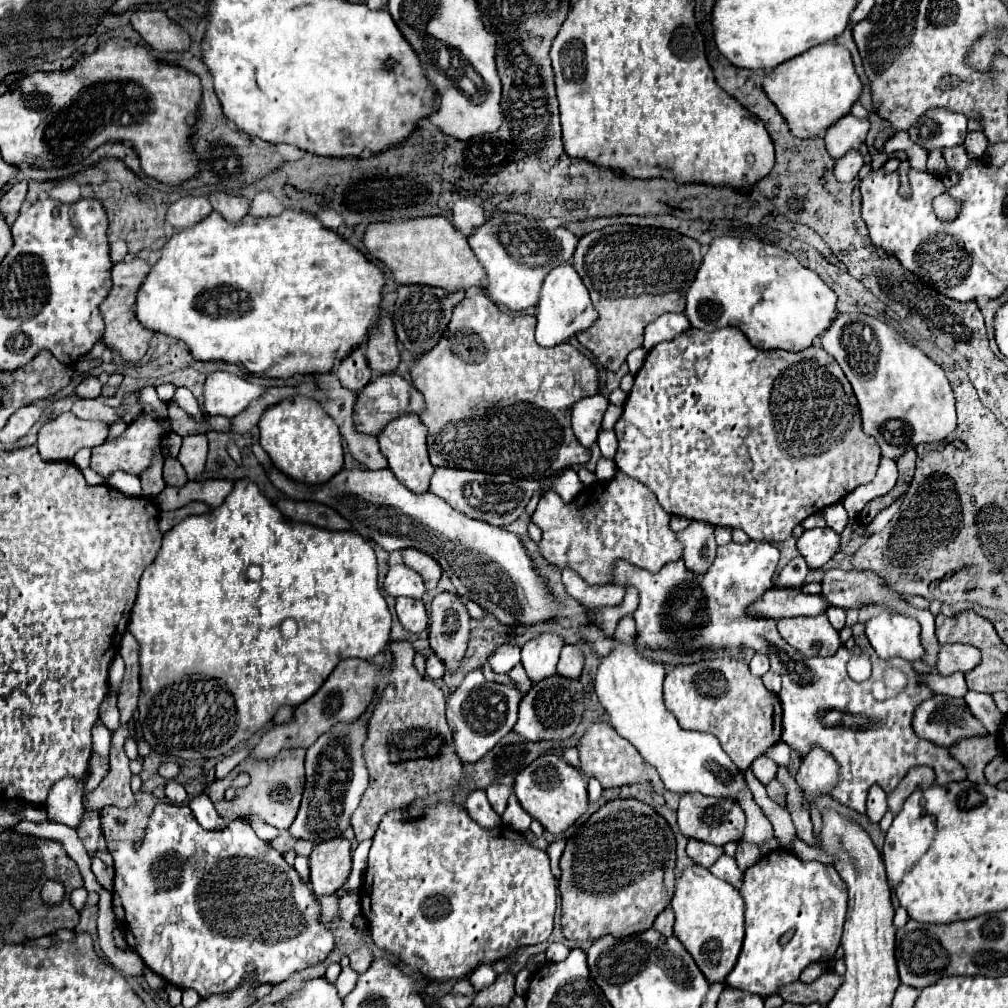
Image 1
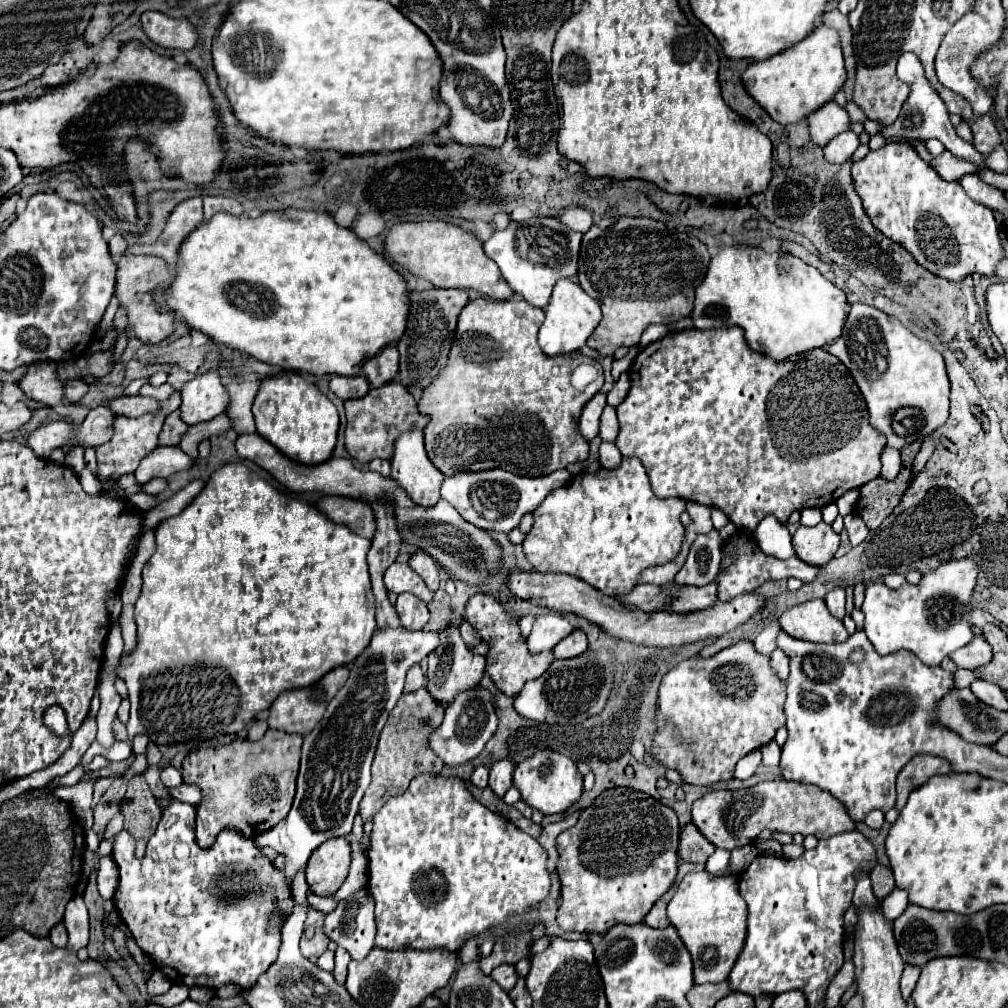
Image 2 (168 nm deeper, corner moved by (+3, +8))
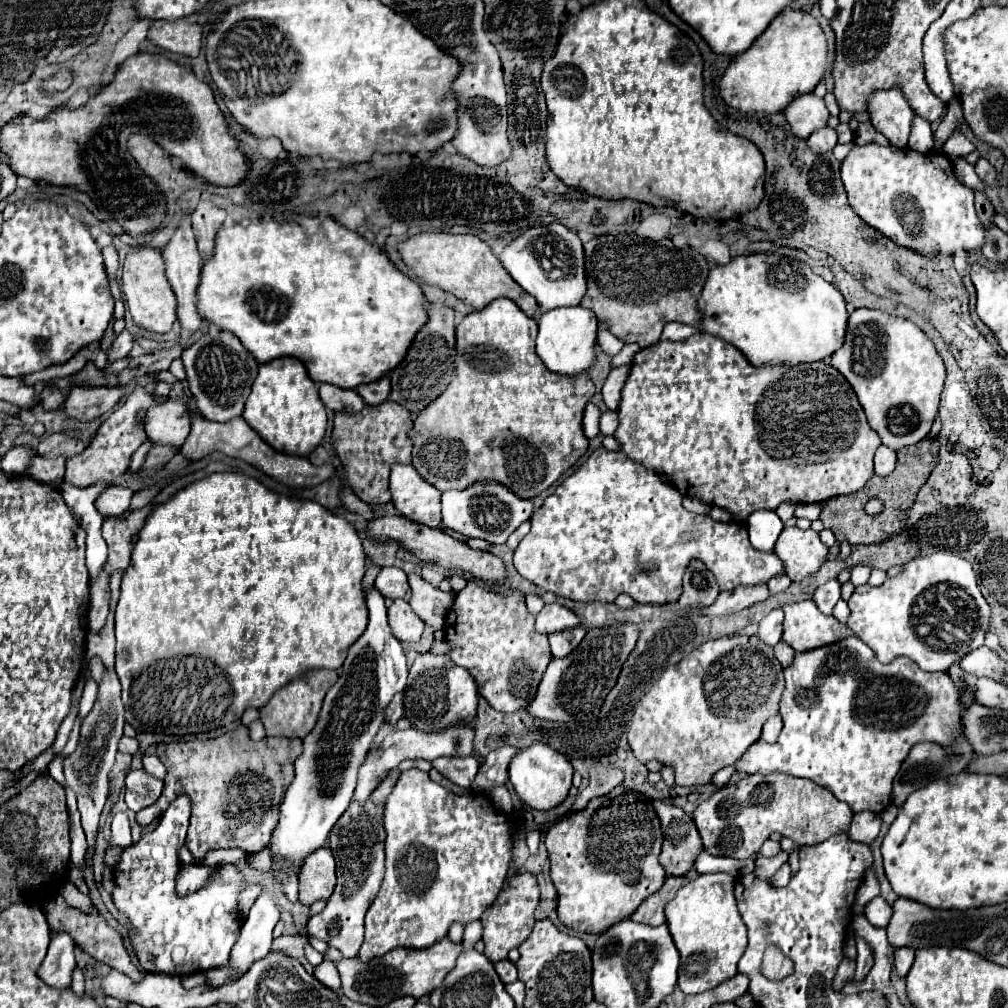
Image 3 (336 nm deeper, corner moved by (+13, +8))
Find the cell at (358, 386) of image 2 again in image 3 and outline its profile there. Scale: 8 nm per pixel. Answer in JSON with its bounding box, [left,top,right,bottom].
[319,384,365,412]

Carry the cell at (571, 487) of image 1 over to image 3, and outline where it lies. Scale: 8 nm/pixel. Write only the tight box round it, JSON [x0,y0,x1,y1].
[441,480,535,544]

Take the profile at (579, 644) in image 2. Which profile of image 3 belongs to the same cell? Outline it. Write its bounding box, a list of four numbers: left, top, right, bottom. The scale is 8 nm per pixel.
[549,626,585,658]

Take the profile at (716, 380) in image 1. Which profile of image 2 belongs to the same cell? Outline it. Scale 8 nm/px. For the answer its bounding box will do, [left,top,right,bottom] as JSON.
[617,326,885,530]

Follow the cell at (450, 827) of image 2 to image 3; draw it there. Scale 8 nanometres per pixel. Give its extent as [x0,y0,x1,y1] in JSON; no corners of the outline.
[359,768,511,960]

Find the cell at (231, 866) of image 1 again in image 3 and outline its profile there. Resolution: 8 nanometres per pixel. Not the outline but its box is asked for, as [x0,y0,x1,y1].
[113,796,247,978]

